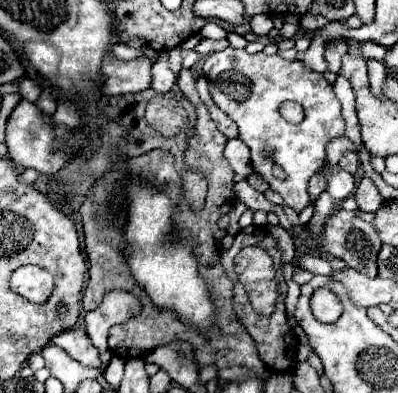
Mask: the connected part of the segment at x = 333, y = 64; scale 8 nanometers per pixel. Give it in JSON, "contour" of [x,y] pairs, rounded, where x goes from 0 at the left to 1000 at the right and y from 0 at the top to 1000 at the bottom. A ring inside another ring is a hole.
{"contour":[[[829,104],[829,109],[819,115],[814,145],[819,145],[819,155],[824,155],[824,181],[834,181],[834,186],[849,186],[849,181],[854,181],[854,150],[859,150],[859,140],[864,140],[869,130],[874,130],[869,104]]]}

